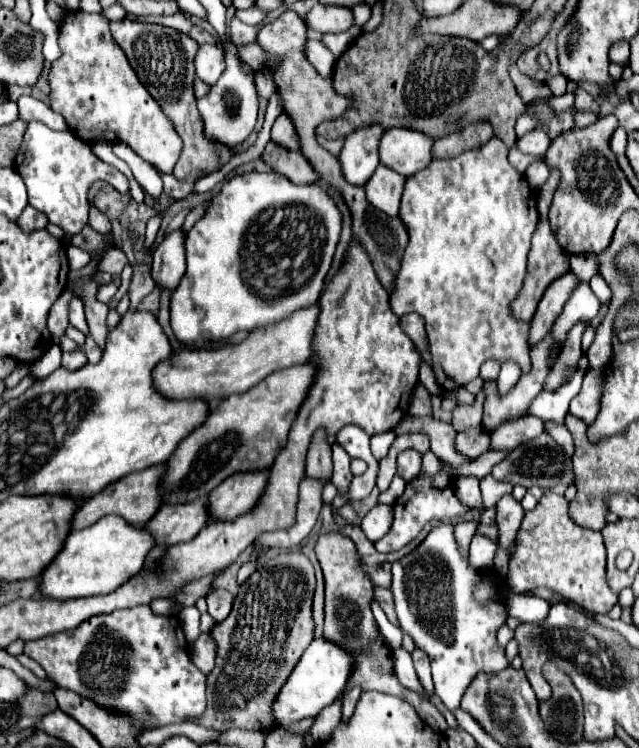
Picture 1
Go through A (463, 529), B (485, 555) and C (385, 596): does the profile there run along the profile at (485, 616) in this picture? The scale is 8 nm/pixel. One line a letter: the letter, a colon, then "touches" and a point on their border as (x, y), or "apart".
A: touches (456, 543)
B: touches (473, 569)
C: touches (394, 606)

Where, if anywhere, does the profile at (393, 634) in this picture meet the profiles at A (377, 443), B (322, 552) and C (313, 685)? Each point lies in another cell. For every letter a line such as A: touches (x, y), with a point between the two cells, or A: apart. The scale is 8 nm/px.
A: apart
B: touches (375, 619)
C: apart

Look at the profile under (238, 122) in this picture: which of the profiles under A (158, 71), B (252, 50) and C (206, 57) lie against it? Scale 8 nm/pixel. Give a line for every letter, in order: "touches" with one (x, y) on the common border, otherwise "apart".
A: touches (204, 129)
B: touches (237, 52)
C: touches (224, 71)

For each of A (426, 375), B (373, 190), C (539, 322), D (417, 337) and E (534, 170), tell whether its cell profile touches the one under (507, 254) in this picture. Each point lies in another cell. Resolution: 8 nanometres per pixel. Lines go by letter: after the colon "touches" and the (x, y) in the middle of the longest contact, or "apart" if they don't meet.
A: touches (434, 377)
B: touches (401, 197)
C: touches (529, 334)
D: touches (424, 331)
E: touches (528, 183)

